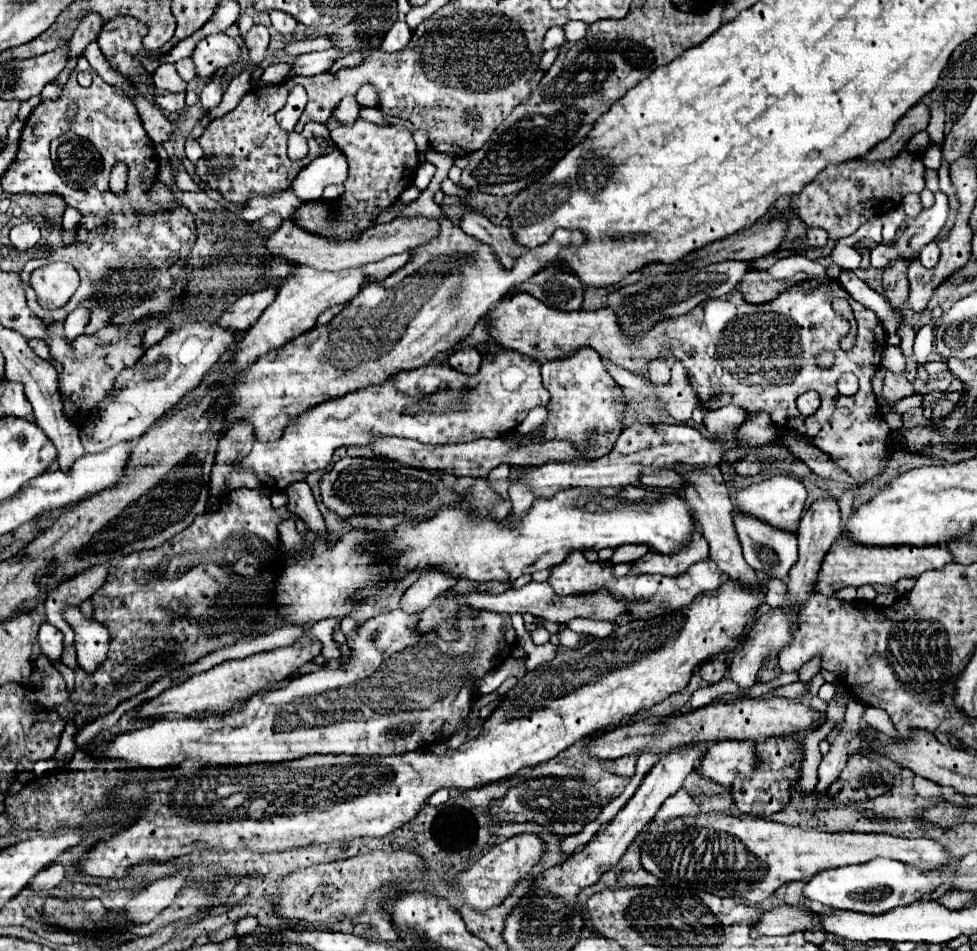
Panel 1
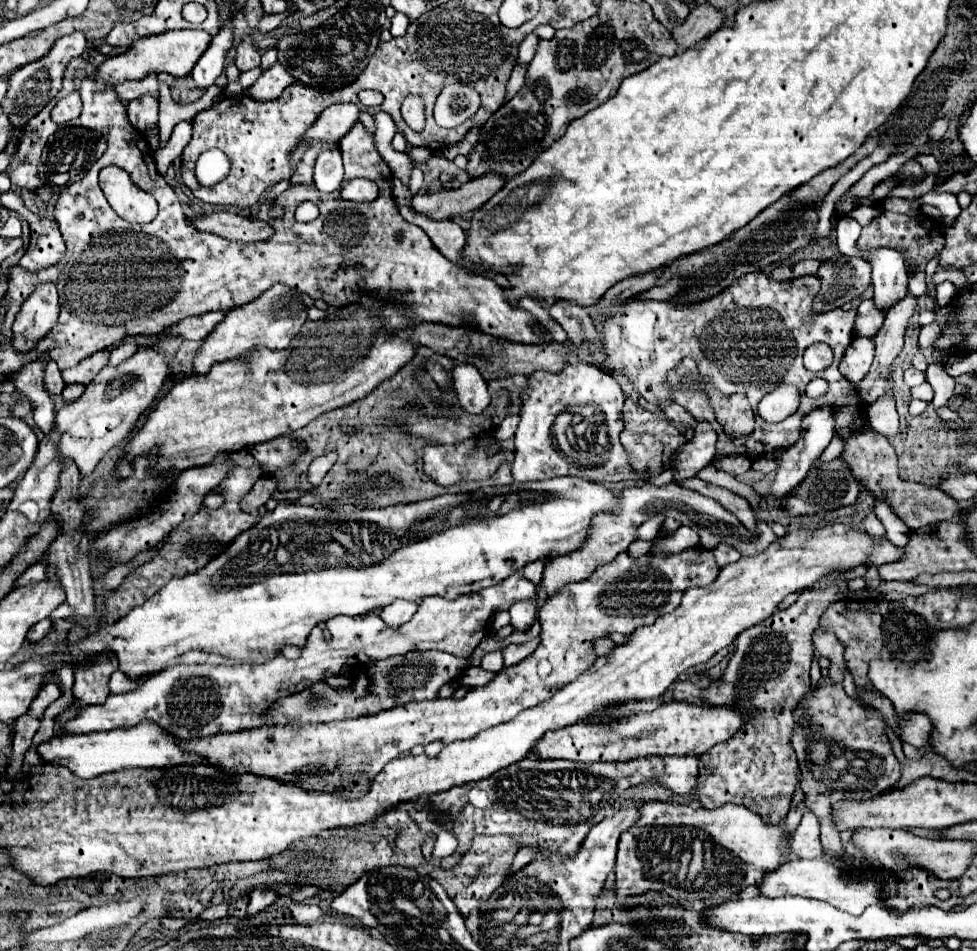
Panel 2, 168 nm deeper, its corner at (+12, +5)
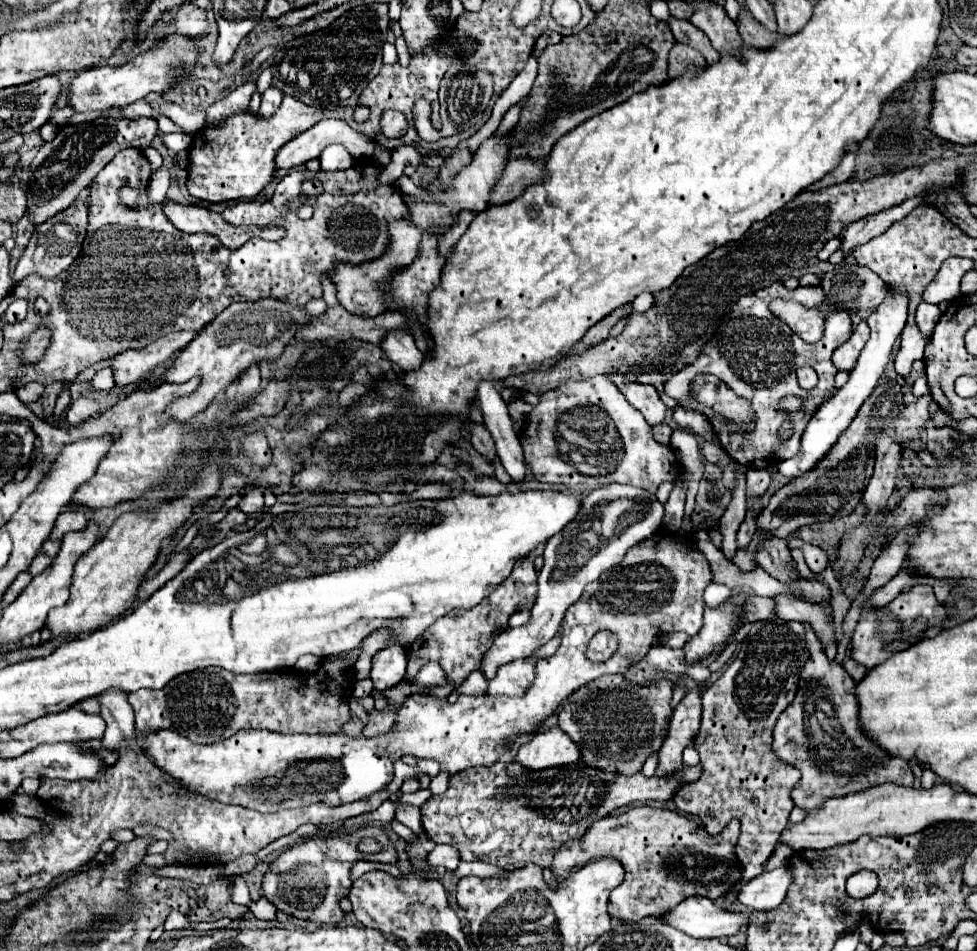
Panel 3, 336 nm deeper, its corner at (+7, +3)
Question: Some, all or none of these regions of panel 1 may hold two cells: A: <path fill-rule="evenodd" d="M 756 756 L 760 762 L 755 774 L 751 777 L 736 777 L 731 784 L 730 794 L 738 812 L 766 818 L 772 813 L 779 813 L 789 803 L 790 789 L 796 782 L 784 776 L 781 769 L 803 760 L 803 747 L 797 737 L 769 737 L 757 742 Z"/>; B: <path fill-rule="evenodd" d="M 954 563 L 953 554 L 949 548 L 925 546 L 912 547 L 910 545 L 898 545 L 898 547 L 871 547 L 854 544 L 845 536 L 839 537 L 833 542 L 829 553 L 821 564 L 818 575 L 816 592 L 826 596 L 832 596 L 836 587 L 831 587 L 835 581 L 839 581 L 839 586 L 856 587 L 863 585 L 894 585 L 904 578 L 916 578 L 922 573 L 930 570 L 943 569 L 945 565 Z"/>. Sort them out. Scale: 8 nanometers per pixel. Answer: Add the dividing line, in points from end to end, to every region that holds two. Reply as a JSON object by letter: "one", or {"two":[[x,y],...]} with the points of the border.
{"A":"one","B":"one"}

